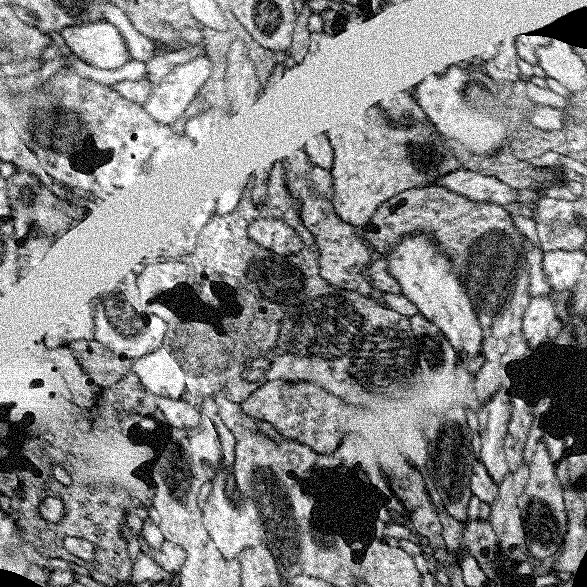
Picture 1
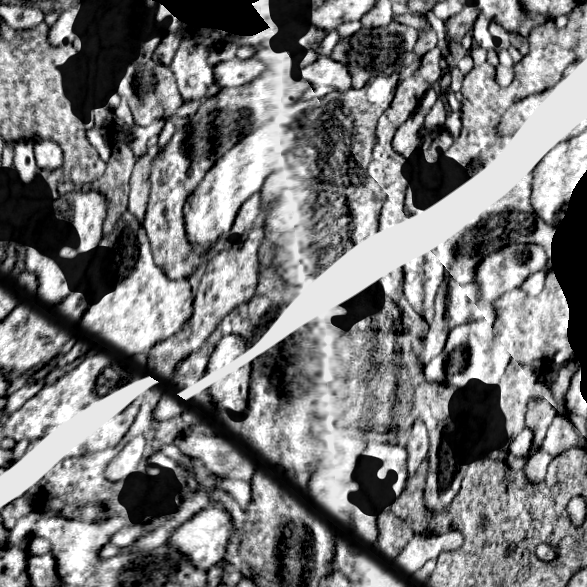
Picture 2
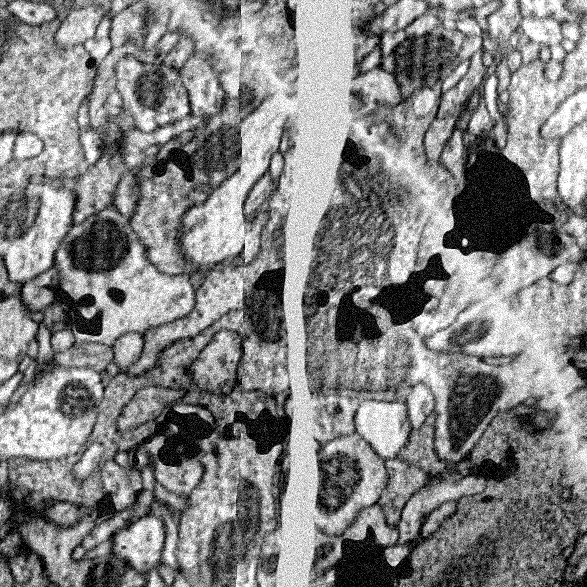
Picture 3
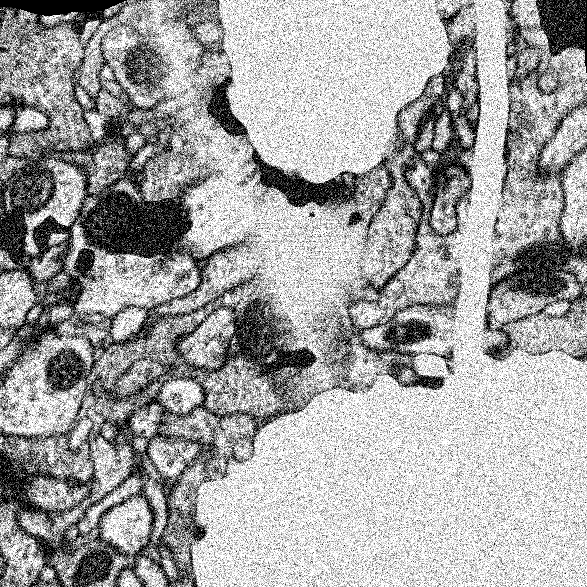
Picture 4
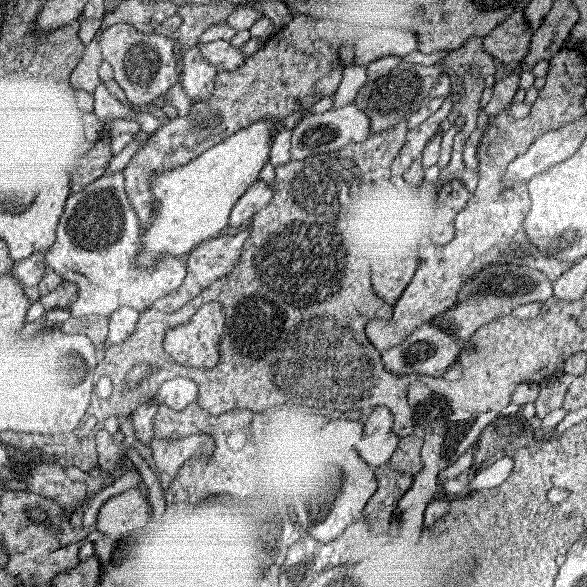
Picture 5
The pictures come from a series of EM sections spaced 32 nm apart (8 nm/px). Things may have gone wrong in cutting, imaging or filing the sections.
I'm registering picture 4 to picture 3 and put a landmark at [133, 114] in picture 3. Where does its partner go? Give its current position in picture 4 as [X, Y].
[128, 90]

